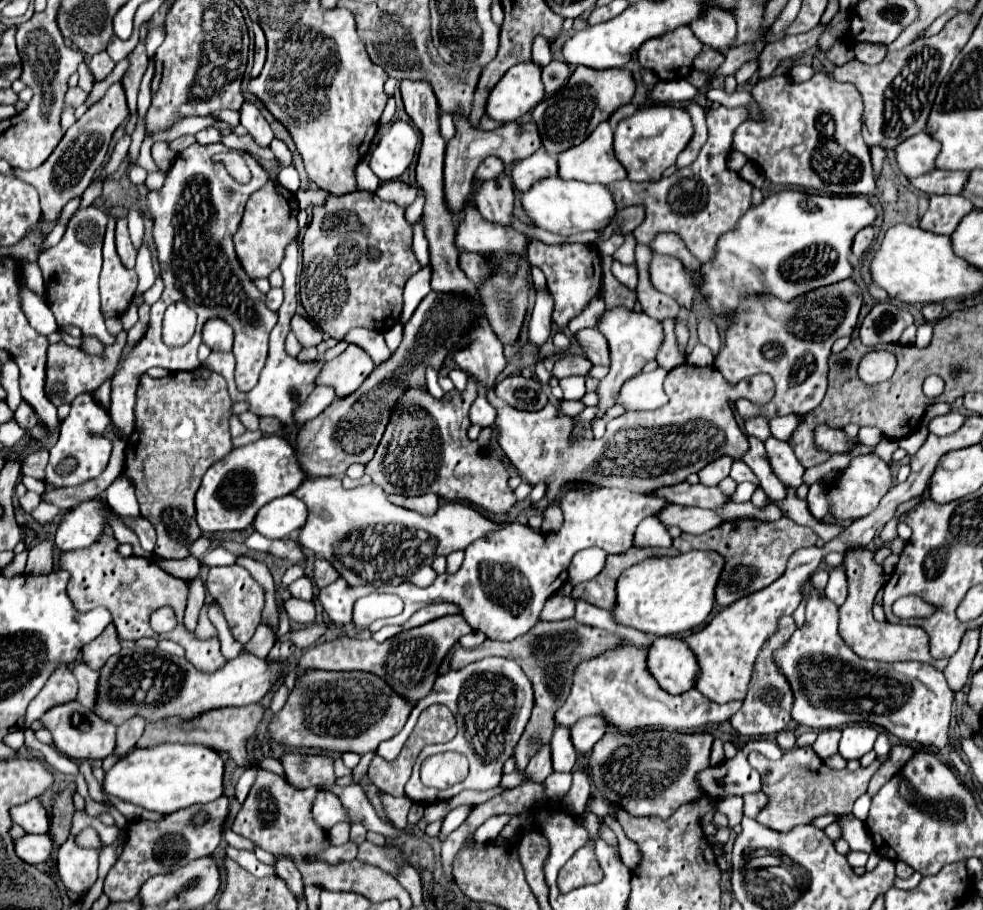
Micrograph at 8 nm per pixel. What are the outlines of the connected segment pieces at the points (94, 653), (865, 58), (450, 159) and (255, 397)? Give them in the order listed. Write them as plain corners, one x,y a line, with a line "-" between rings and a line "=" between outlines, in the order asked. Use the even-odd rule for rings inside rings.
108,625
102,631
102,635
98,635
90,645
82,647
82,657
88,667
92,667
94,671
100,671
102,665
106,665
106,661
118,651
120,651
120,643
118,643
116,629
114,625
=
858,43
854,47
854,53
856,53
856,59
862,61
862,63
868,63
868,65
874,65
878,61
884,59
886,55
886,47
884,45
870,45
870,43
=
454,113
452,119
454,119
454,125
456,125
456,135
454,135
452,141
448,141
448,147
446,147
444,193
446,193
446,205
448,205
450,213
454,217
458,217
460,209
464,207
464,203
470,197
468,187
470,187
470,183
474,179
474,173
476,173
482,159
486,159
488,155
496,155
508,165
512,161
520,161
520,159
536,153
542,147
542,141
540,141
538,128
532,121
524,124
509,122
502,127
498,127
498,129
494,129
494,131
480,131
462,113
=
296,237
288,247
286,247
286,253
284,253
284,259
282,259
282,265
280,265
280,271
284,275
284,285
282,285
282,291
284,291
284,303
282,307
278,309
278,323
276,327
272,329
270,333
270,349
268,349
268,361
260,373
260,379
258,379
258,385
248,391
248,393
242,393
238,391
238,387
234,385
234,355
232,353
210,353
210,357
202,363
204,369
208,371
214,371
218,375
222,375
228,383
228,391
230,391
230,399
232,401
248,401
250,403
250,411
256,413
258,417
276,417
282,421
282,425
286,427
294,427
296,421
294,421
294,409
298,409
298,405
302,401
306,401
306,397
314,391
316,387
316,377
324,365
324,361
310,361
310,363
298,363
294,357
290,357
286,351
284,351
284,339
290,331
290,319
292,315
296,313
296,273
298,273
298,263
300,263
300,253
298,253
298,243
300,243
300,237

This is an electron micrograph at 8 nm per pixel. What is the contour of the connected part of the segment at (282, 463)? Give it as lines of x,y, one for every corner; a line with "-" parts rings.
266,435
250,445
232,449
202,477
196,493
196,519
202,531
244,531
254,523
258,511
276,497
294,493
308,475
296,459
292,445
278,435

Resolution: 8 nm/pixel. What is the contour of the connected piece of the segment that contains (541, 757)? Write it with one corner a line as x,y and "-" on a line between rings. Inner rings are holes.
542,745
542,747
538,749
538,753
530,759
530,763
528,763
528,767
526,767
526,773
528,773
534,781
542,783
552,771
554,771
554,769
552,769
550,745

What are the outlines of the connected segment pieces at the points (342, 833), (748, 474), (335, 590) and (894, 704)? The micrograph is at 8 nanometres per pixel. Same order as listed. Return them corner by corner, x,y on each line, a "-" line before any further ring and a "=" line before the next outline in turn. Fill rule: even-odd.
338,823
334,825
328,835
330,835
330,843
332,845
344,845
348,841
348,831
350,831
350,825
348,823
=
734,461
730,477
732,477
736,483
742,483
742,481
750,481
750,483
758,485
758,479
756,479
756,475
752,473
752,469
750,469
750,467
748,467
744,461
=
342,577
338,581
330,583
328,587
320,589
320,593
318,593
322,607
334,625
350,623
352,613
346,609
350,609
354,605
356,595
362,595
362,587
352,589
352,585
346,585
346,581
=
806,583
804,593
810,595
806,605
806,621
776,653
776,663
788,677
794,691
792,719
816,731
836,729
848,723
872,723
902,741
914,741
922,747
944,749
948,745
950,705
954,701
954,691
950,691
942,671
926,663
880,663
858,657
838,633
838,607
828,599
820,599
810,583

